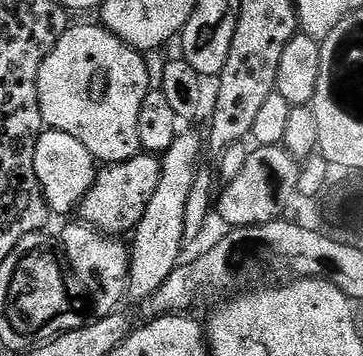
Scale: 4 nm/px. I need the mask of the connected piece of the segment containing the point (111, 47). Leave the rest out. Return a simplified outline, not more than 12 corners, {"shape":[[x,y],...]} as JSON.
{"shape":[[107,29],[59,34],[45,126],[97,162],[141,152],[148,65]]}

